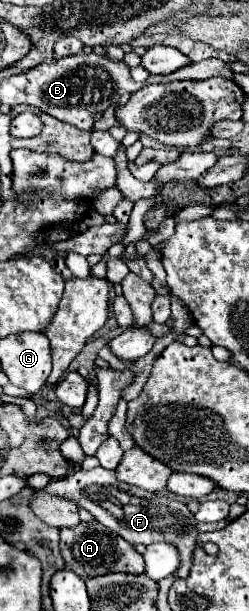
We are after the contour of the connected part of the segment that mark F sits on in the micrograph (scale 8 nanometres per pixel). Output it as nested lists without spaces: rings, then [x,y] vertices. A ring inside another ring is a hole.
[[[96,467],[90,471],[80,469],[58,481],[52,481],[44,491],[56,493],[56,495],[62,495],[74,501],[78,507],[92,513],[96,521],[100,521],[104,527],[118,533],[122,539],[126,539],[132,545],[138,545],[138,543],[150,545],[156,541],[172,543],[180,553],[180,561],[186,561],[178,565],[174,577],[176,579],[188,577],[190,567],[192,567],[192,553],[196,549],[196,535],[198,535],[196,525],[198,523],[194,515],[188,511],[184,501],[172,499],[166,493],[148,493],[148,491],[142,491],[140,487],[118,483],[118,479],[114,479],[114,471],[102,469],[102,467]]]

